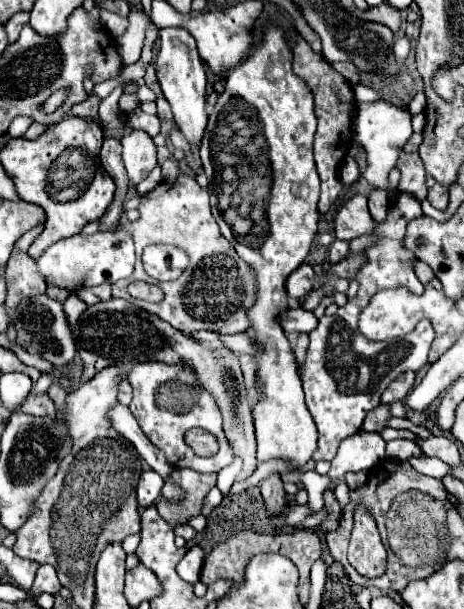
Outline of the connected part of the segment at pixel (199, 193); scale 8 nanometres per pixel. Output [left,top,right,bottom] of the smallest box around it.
[112,174,256,334]

